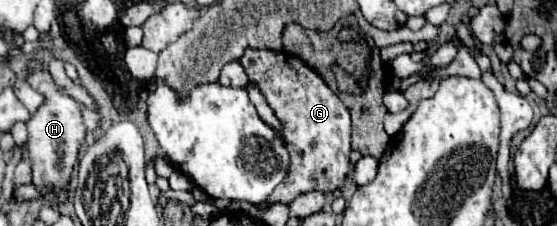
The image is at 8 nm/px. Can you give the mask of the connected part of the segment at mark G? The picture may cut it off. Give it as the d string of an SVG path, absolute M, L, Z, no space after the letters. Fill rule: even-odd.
M246 49L238 61L244 67L250 83L254 83L260 89L266 103L272 107L274 115L282 123L282 131L286 137L288 153L290 153L290 173L288 173L286 181L282 185L278 185L278 189L274 189L274 193L268 197L266 203L262 203L262 207L266 207L268 203L274 203L274 201L292 203L292 199L298 197L300 193L314 191L314 189L324 191L324 193L342 189L344 179L350 171L350 151L352 149L350 149L350 113L344 107L344 103L340 101L340 97L324 83L324 79L312 67L308 67L302 59L298 59L286 51Z

